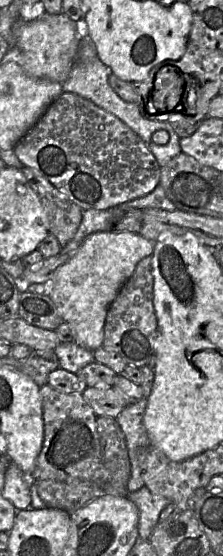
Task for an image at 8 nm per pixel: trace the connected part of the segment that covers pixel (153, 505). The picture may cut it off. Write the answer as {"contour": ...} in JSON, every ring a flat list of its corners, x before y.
{"contour":[[145,486,134,492,129,492,128,498,134,502,139,512,139,539,148,540,159,522,160,513,170,502,162,496,152,494]]}

